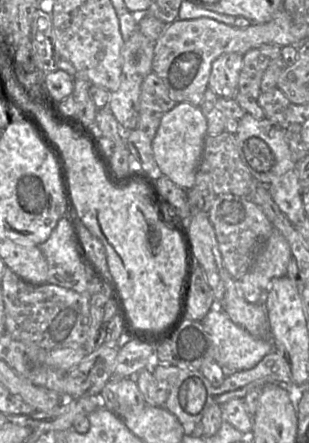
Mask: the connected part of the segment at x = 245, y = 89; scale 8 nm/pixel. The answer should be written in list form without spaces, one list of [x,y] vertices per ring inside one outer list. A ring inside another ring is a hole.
[[[264,44],[252,48],[242,55],[243,64],[234,96],[246,114],[255,119],[264,118],[264,111],[258,104],[262,76],[268,65],[281,56],[281,46]]]

